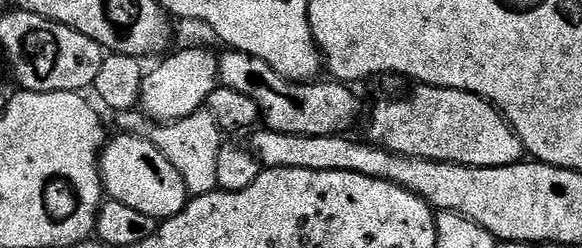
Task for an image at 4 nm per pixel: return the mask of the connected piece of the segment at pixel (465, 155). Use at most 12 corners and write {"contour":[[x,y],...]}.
{"contour":[[417,84],[372,109],[367,140],[403,157],[510,167],[508,120],[470,91]]}

